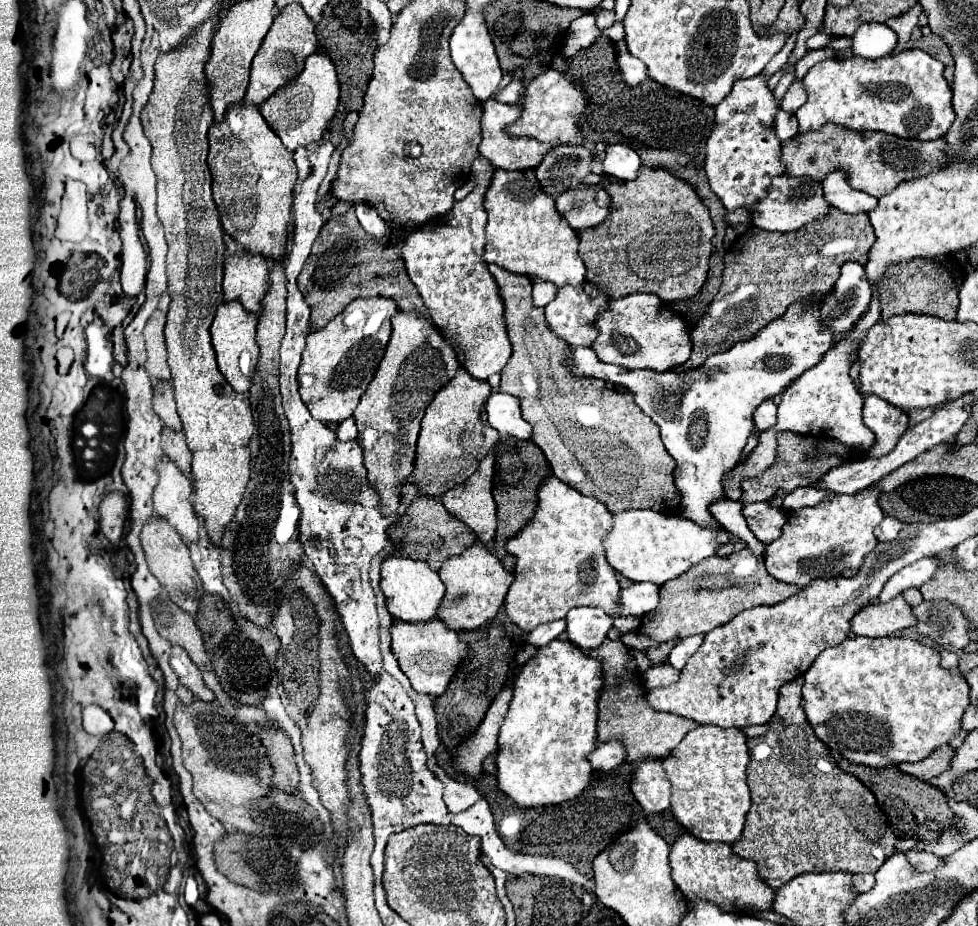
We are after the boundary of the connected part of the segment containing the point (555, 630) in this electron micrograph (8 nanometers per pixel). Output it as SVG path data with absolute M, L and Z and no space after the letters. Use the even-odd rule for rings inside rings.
M561 619L561 621L551 621L551 623L547 623L547 625L539 625L539 627L535 627L529 635L527 635L527 641L531 643L531 645L535 645L535 647L543 647L543 645L547 645L549 641L553 641L559 633L563 633L565 631L565 619Z

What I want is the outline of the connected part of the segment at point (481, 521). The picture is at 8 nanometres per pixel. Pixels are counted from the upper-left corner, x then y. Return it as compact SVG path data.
M489 453L481 463L479 463L479 469L467 479L467 483L447 491L441 501L445 505L445 509L459 517L459 521L463 521L475 535L481 543L487 543L495 537L495 529L497 529L497 515L495 515L495 501L493 501L493 495L491 495L491 479L493 479L493 469L495 469L495 457L493 453Z

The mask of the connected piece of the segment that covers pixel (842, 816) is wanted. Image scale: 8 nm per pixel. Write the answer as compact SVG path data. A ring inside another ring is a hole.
M803 677L785 683L779 691L777 711L769 721L769 733L747 741L751 753L747 767L751 809L747 811L741 839L731 845L733 853L741 859L751 859L757 863L757 875L773 889L779 889L793 877L809 871L839 869L849 873L875 873L895 851L895 835L873 793L857 777L843 773L829 749L815 737L801 705L801 687ZM759 747L765 747L767 755L757 755Z

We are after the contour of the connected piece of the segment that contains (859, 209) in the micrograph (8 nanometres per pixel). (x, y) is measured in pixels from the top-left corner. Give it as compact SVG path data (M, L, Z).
M837 169L823 179L823 191L827 201L844 213L869 213L873 203L877 203L877 199L869 199L865 193L853 189L843 169Z

